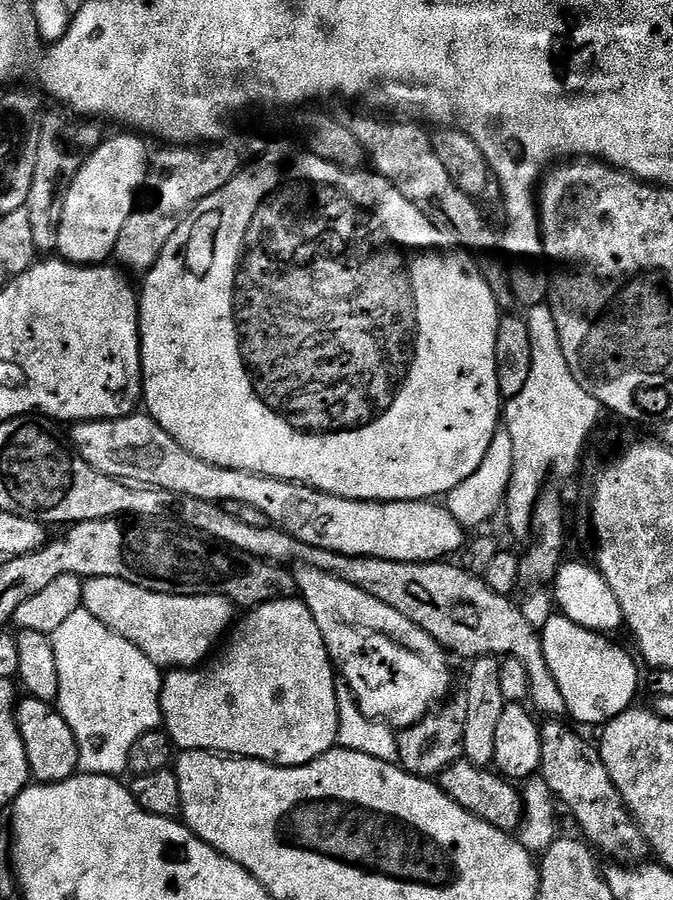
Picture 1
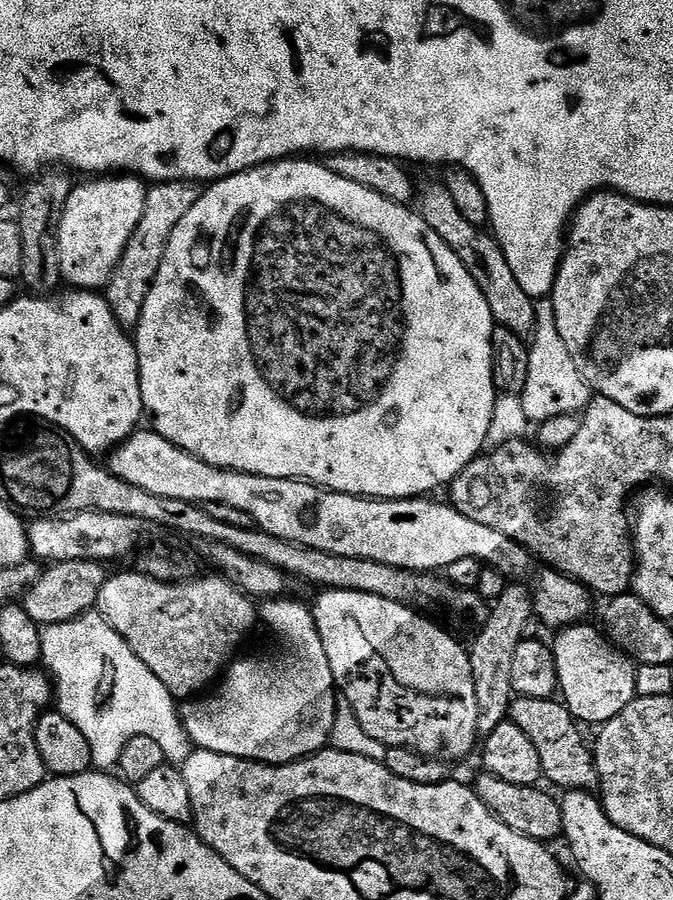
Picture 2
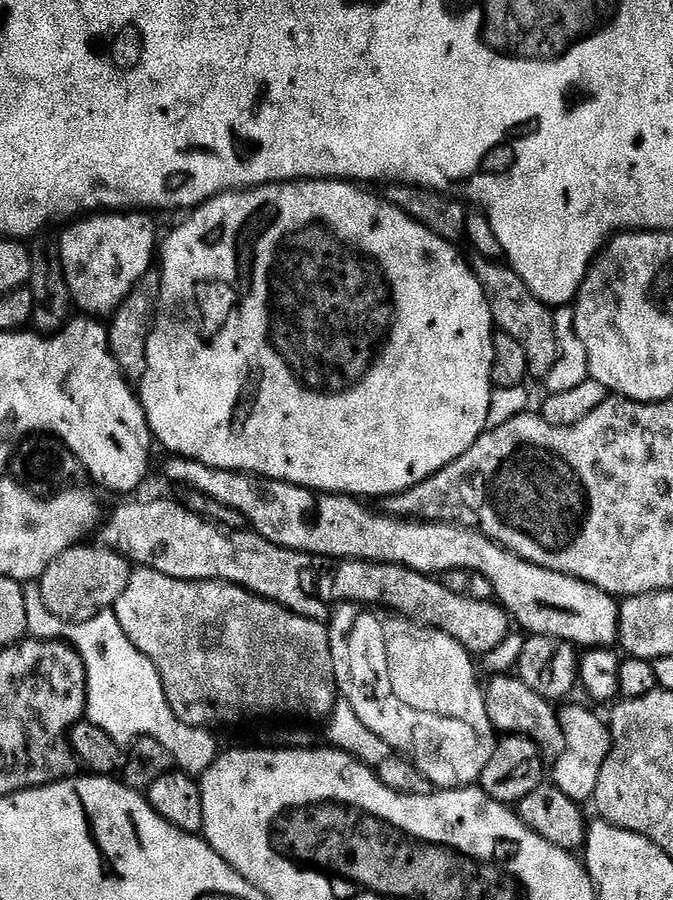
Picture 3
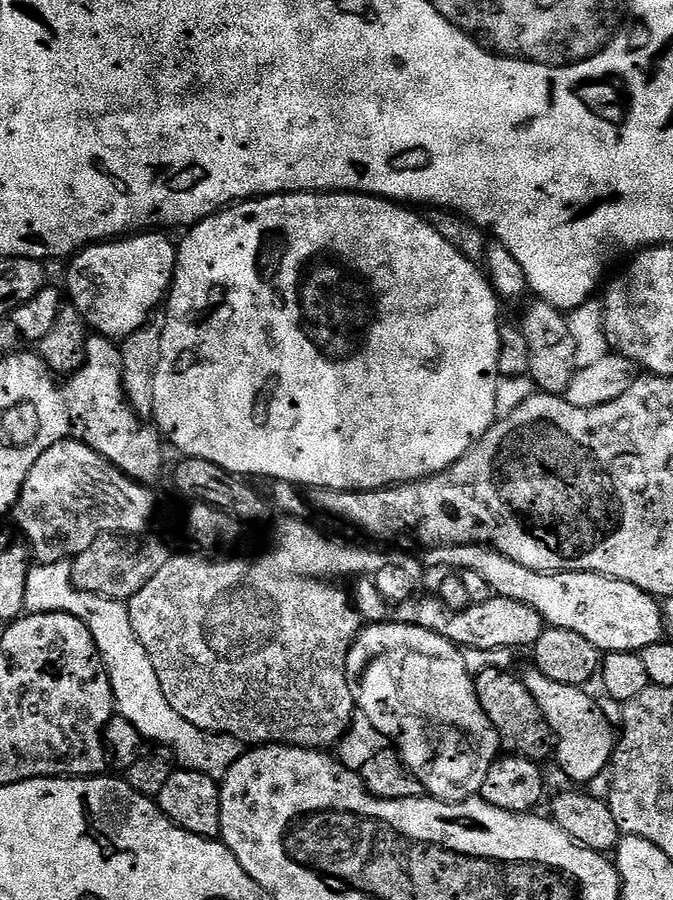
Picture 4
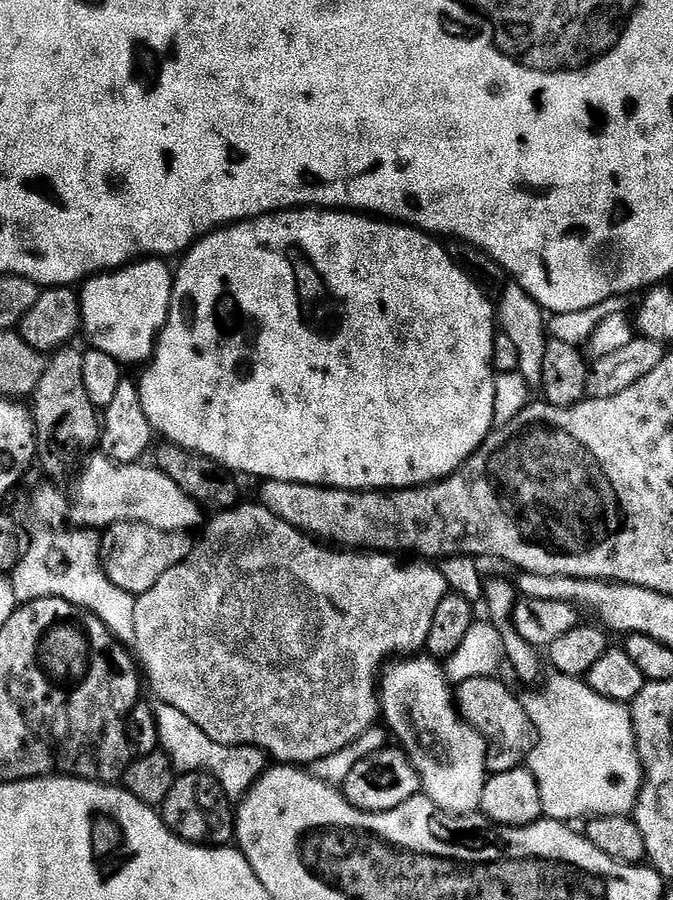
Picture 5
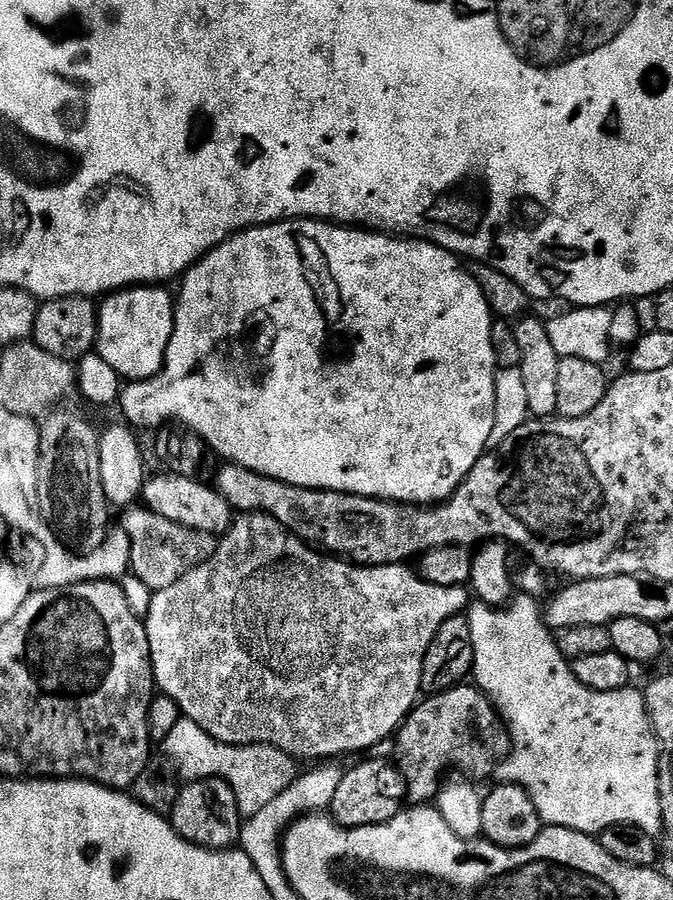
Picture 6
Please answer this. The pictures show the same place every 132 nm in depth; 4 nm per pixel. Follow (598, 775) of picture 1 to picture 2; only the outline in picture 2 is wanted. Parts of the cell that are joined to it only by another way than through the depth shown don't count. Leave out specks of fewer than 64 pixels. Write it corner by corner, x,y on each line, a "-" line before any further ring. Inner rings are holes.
516,696
512,701
512,711
510,713
511,723
518,726
518,730
522,730
522,734
526,734
526,738
530,738
530,742
534,742
534,750
538,750
538,758
542,762
542,776
545,781
549,780
552,784
557,784
560,790
592,790
597,787
598,777
596,774
596,758
593,749
584,741
584,736
581,725
572,716
572,711
568,709
559,699
553,698
551,700
543,700
542,698
526,698
525,696

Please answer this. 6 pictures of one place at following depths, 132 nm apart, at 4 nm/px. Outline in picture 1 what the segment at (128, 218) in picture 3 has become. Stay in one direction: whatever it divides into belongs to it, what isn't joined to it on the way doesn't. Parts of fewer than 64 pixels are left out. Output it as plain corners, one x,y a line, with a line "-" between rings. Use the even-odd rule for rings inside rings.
124,135
128,136
101,139
100,145
92,151
90,158
80,167
78,174
66,190
62,206
62,222
58,226
56,252
69,264
91,266
105,263
114,253
122,226
125,226
126,220
130,218
130,214
137,206
138,197
148,178
150,151
148,152
147,146
144,145
147,143
139,135

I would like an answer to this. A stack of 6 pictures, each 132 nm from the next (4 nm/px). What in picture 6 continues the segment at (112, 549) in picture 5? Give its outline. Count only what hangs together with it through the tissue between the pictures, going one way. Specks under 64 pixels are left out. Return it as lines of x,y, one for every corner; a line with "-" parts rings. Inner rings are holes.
132,506
125,512
128,513
124,516
122,527
130,540
131,575
139,578
153,592
172,586
191,568
197,568
214,554
218,540
208,532
170,522
170,518
162,518
143,506

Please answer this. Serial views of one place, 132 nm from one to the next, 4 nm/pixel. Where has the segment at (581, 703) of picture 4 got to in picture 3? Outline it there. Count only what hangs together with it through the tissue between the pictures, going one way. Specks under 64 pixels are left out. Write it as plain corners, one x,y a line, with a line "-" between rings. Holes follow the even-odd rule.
572,704
569,708
560,708
558,712
562,734
564,735
564,749
550,768
551,783
556,785
562,794
577,802
591,801
596,794
598,774
602,774
602,762
612,749
612,734
609,725
596,712
583,708
580,704

